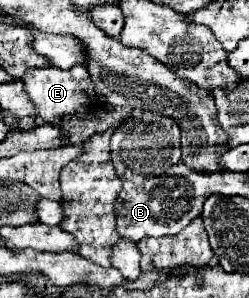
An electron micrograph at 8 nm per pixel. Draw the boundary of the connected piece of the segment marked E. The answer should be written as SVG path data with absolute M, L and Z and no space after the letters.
M75 65L67 71L59 69L59 67L41 67L41 69L27 69L25 75L21 77L25 91L29 95L29 99L33 101L37 115L41 119L45 119L47 123L51 123L51 119L59 117L59 115L71 115L75 111L79 111L79 107L93 107L95 105L95 87L87 75L87 69L83 65Z

